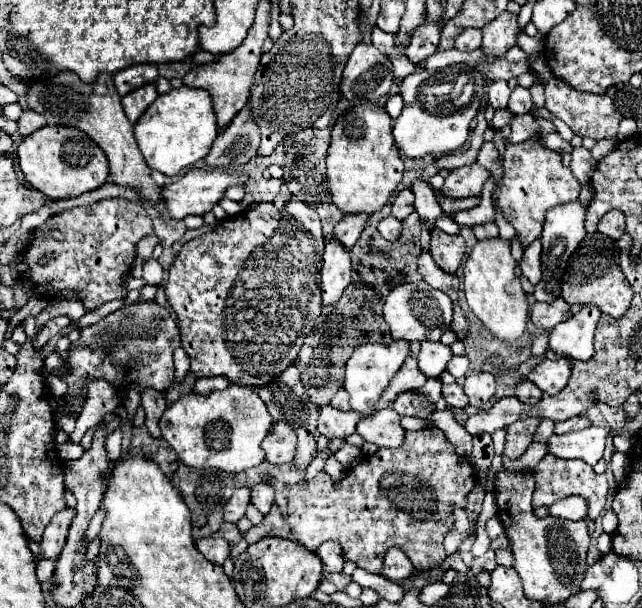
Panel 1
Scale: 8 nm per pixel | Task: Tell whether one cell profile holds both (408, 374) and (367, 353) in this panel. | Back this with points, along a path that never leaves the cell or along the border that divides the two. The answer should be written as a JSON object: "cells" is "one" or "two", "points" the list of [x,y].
{"cells":"two","points":[[374,411],[376,402],[384,393],[386,386],[388,386],[396,372],[404,365],[406,358],[409,357]]}

